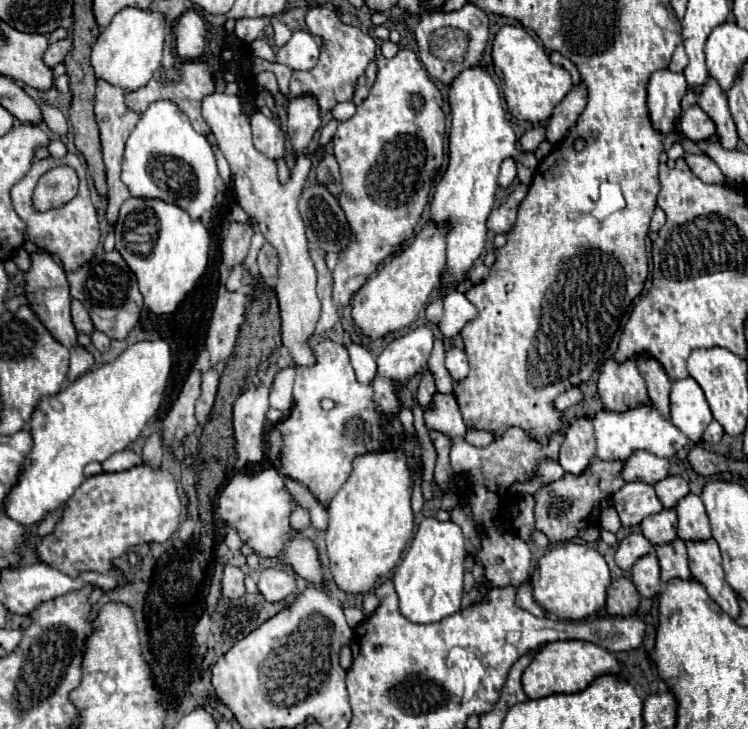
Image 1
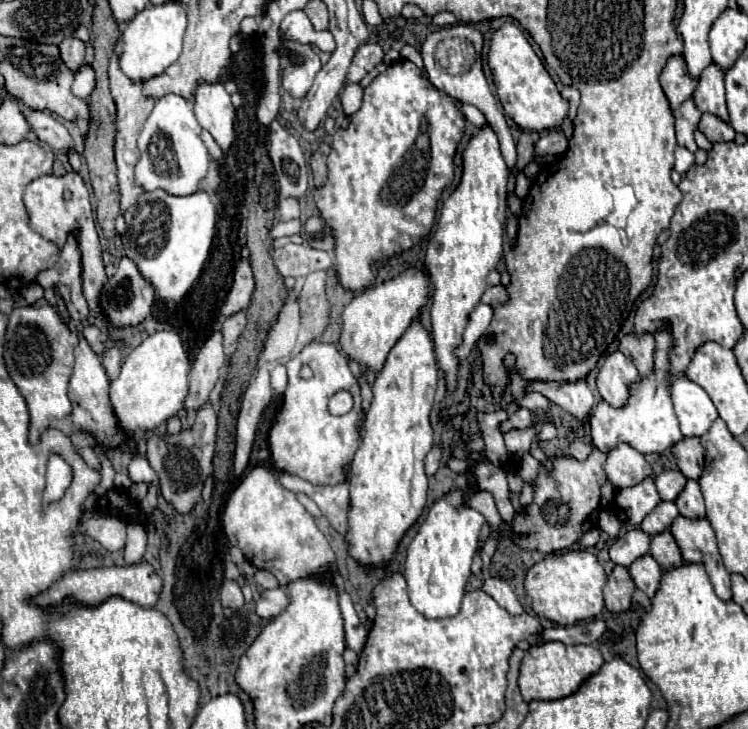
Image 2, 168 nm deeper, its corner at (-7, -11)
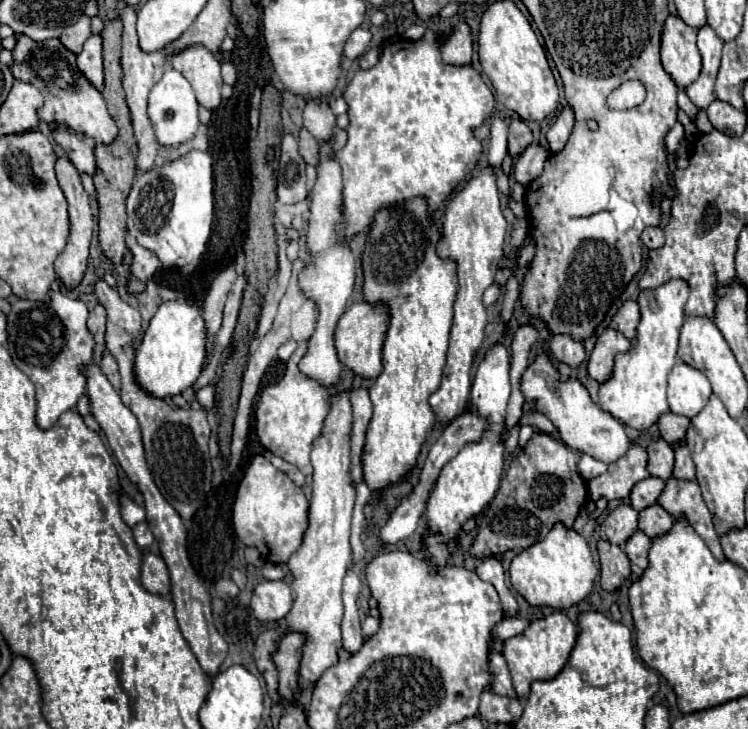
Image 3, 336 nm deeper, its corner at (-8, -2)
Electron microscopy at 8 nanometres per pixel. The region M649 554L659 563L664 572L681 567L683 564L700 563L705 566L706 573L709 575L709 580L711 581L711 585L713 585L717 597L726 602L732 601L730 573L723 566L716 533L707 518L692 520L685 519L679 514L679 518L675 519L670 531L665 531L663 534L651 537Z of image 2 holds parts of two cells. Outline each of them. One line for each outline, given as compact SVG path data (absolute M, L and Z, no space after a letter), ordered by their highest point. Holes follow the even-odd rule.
M679 514L670 532L679 545L684 564L700 563L705 566L717 597L726 602L732 601L730 573L723 566L716 533L709 520L685 519Z
M670 531L651 537L649 554L659 563L664 572L671 571L684 564L679 545L677 545Z

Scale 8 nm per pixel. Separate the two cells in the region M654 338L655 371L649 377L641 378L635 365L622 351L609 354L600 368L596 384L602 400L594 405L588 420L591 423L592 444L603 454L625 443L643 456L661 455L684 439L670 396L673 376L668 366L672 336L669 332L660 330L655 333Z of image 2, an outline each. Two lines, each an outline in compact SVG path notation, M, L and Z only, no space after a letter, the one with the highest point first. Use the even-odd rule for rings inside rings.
M667 331L655 333L655 371L649 377L641 378L639 383L631 386L631 395L625 407L615 409L605 401L594 405L590 412L589 423L591 428L591 439L594 448L603 454L614 450L621 443L633 447L642 455L665 453L672 449L679 441L684 439L680 431L679 420L675 415L670 396L672 384L672 373L669 372L669 354L672 349L672 336Z
M622 351L613 352L605 359L601 367L596 384L598 392L611 407L620 409L625 407L631 395L631 386L641 381L635 365Z

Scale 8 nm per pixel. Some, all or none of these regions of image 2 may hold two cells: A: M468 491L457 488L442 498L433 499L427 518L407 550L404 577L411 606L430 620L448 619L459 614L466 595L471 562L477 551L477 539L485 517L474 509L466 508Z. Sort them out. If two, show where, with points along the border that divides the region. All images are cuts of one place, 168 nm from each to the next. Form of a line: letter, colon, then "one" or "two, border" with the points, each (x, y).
A: one

